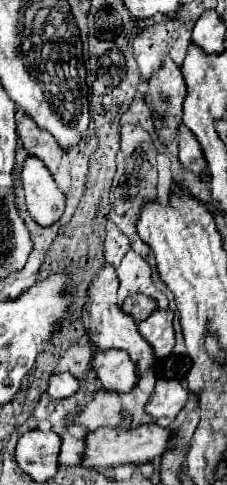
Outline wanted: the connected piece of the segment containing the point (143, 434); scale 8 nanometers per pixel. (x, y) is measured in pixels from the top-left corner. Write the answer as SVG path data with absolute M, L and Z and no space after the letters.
M155 423L141 425L131 431L121 431L115 427L99 427L99 429L91 431L85 439L85 443L87 443L85 465L87 467L115 467L115 465L123 465L123 463L137 463L139 465L145 461L153 461L167 449L169 435L171 435L169 429L163 429Z

